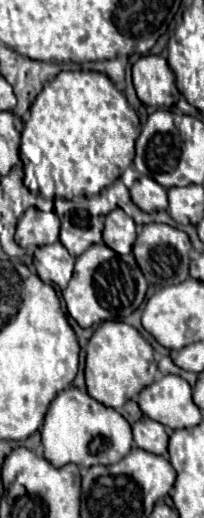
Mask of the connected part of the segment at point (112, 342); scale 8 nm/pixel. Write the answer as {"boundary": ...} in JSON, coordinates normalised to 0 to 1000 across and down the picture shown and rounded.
{"boundary":[[[500,622],[451,645],[422,668],[422,745],[431,761],[500,776],[510,784],[588,792],[627,772],[676,764],[696,749],[755,737],[765,699],[745,668],[696,653],[696,645],[608,622]]]}

